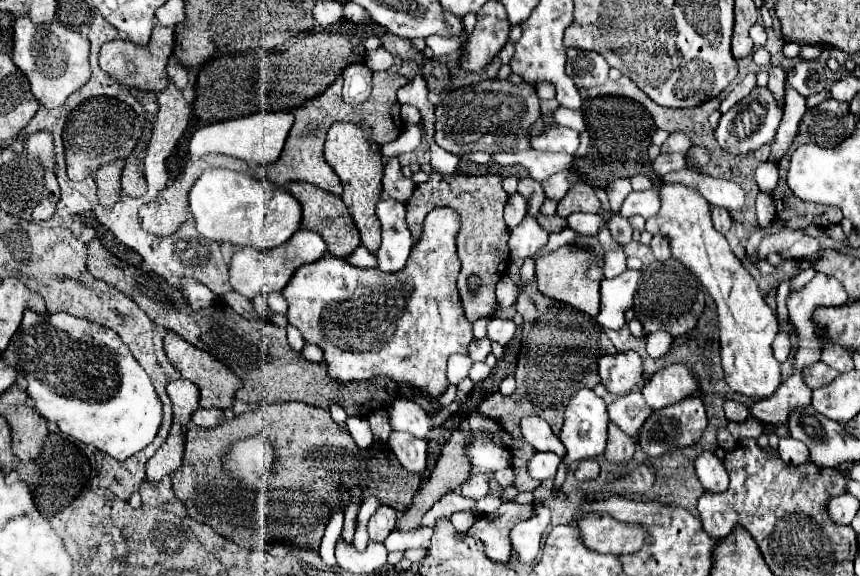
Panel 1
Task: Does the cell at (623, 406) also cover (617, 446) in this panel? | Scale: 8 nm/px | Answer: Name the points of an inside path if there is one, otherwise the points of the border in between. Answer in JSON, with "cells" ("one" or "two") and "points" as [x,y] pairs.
{"cells":"two","points":[[609,422],[615,423],[624,433],[627,433],[629,436],[632,436],[636,439]]}

